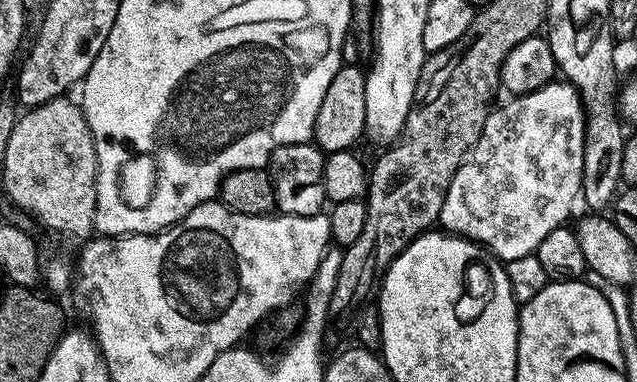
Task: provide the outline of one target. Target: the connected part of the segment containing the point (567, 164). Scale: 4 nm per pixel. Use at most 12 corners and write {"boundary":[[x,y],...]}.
{"boundary":[[565,80],[495,105],[438,222],[504,264],[579,201]]}

